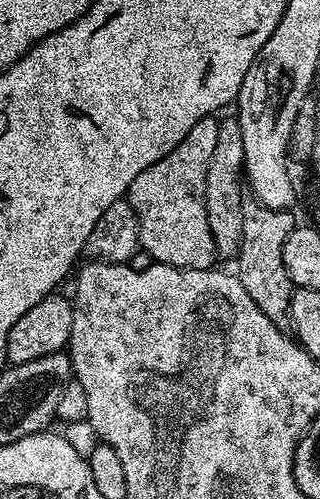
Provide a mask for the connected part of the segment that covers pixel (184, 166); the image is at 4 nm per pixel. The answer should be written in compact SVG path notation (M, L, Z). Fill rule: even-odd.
M206 115L185 133L185 141L173 153L137 173L129 185L125 198L139 222L139 246L149 252L154 262L202 271L216 266L213 233L209 233L205 209L205 173L209 170L209 156L217 142L218 128L219 119Z

